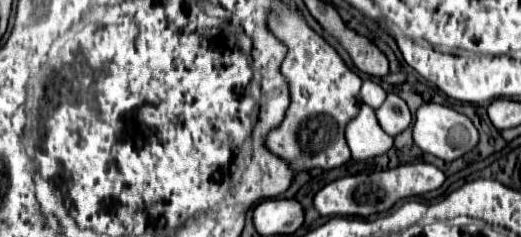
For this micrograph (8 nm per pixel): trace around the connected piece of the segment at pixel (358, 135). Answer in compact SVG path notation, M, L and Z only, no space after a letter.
M362 105L360 113L346 125L346 143L352 151L352 159L378 157L392 147L392 141L394 139L382 131L374 109L368 105Z

